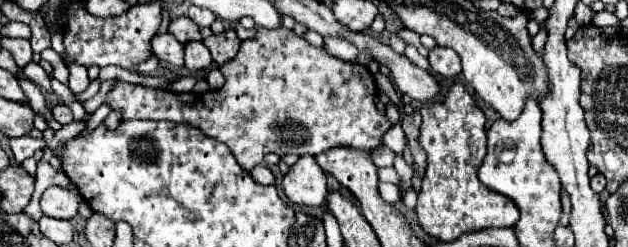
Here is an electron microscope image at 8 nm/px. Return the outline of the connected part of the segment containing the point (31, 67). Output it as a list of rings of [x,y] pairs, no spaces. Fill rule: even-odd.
[[[30,62],[30,64],[24,68],[24,76],[26,76],[30,82],[34,82],[36,86],[40,86],[40,88],[51,97],[55,105],[59,104],[58,97],[50,86],[50,78],[48,78],[48,74],[44,72],[44,68],[42,68],[38,62]]]

